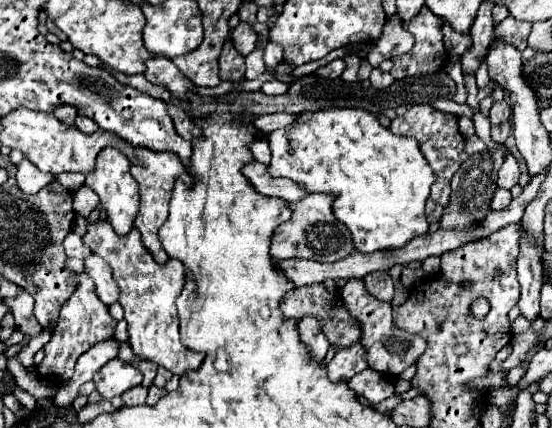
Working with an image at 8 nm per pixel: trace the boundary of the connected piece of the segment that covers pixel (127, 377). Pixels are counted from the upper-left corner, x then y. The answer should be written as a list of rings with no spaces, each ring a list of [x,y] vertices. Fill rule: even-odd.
[[[111,359],[107,365],[103,365],[95,373],[93,383],[103,399],[113,399],[117,395],[123,395],[131,387],[137,387],[141,383],[141,379],[143,379],[143,375],[131,363]]]

